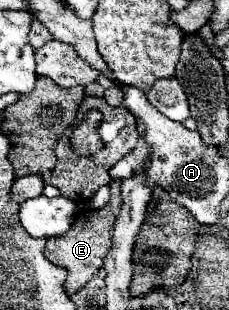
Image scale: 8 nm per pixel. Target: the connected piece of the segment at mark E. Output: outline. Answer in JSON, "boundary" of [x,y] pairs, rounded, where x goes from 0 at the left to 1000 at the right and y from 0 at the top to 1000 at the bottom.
{"boundary":[[[498,581],[480,652],[445,677],[384,677],[384,684],[341,690],[332,716],[314,716],[314,729],[306,729],[297,755],[279,755],[279,768],[236,768],[236,774],[201,781],[192,826],[227,852],[297,871],[297,897],[279,910],[279,935],[297,948],[323,948],[332,935],[349,935],[428,877],[428,865],[445,865],[454,819],[472,813],[472,794],[489,787],[489,729],[507,716],[515,677],[524,677],[524,581]]]}

